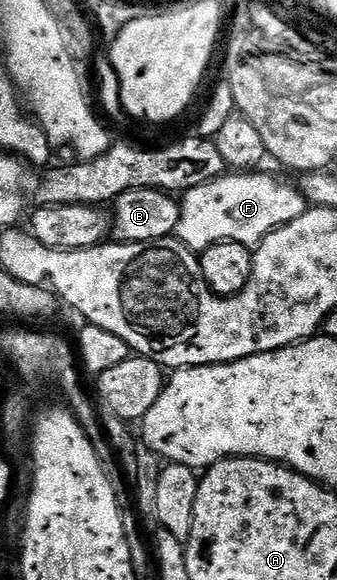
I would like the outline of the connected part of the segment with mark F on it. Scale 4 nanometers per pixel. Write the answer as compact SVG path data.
M230 171L181 194L177 240L199 255L221 241L257 247L273 229L306 213L308 202L295 186L293 189L262 172Z

